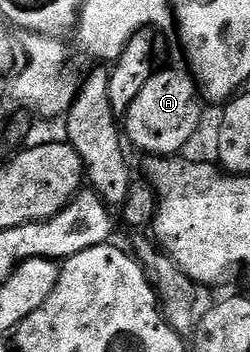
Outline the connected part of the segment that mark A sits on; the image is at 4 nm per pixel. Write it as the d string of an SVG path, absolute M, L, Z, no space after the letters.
M155 70L144 89L137 94L132 105L127 109L124 116L124 135L134 147L139 147L150 157L174 157L190 143L190 138L198 131L198 122L202 119L202 107L198 104L200 100L200 88L193 78L185 70L182 71L160 71Z

